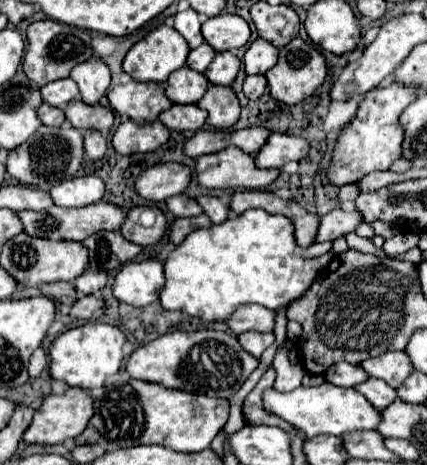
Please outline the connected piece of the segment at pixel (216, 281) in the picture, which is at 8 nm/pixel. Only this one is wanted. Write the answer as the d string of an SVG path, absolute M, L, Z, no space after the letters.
M247 209L241 215L229 217L221 225L191 231L183 239L183 243L171 251L171 255L163 263L165 287L159 293L159 301L165 311L185 311L191 317L199 317L203 321L225 319L235 311L235 307L245 303L257 303L263 307L271 307L273 311L279 311L311 287L319 271L327 267L331 257L333 255L327 253L317 259L303 259L297 253L293 225L289 219L285 219L283 215L271 215L263 209Z

